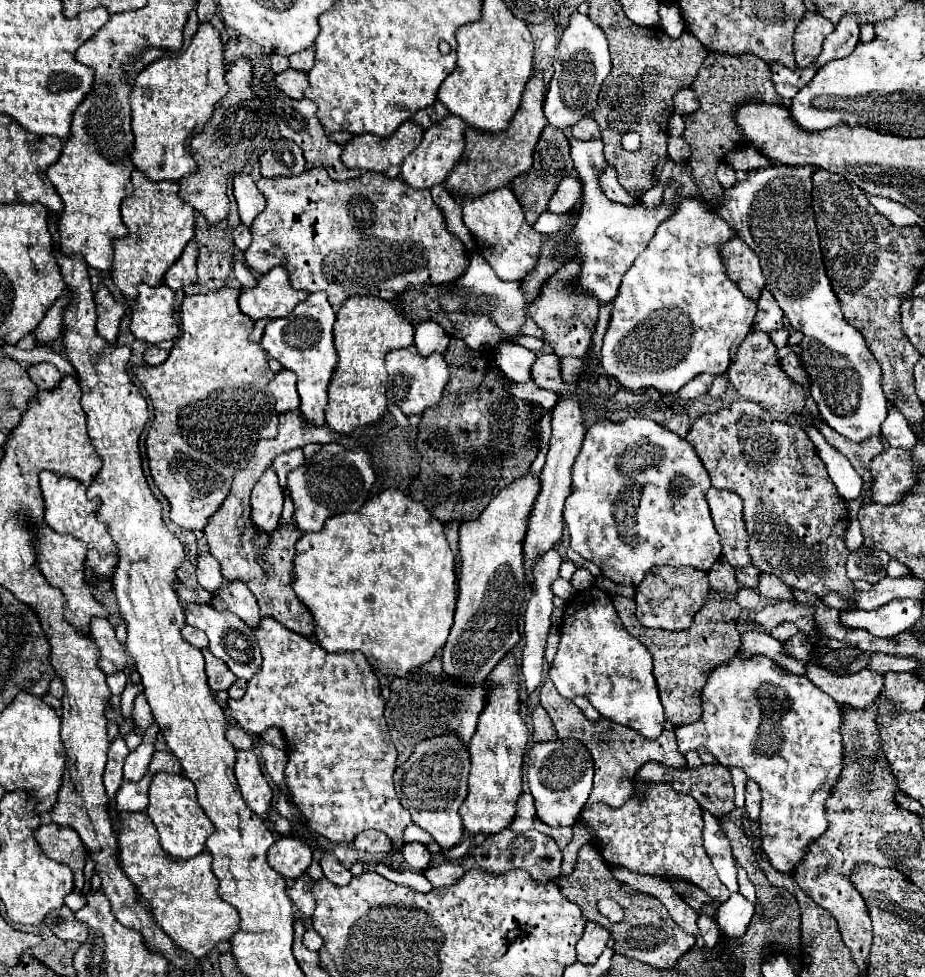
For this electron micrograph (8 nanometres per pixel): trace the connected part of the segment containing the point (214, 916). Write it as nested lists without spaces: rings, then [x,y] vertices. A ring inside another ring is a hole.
[[[144,812],[120,814],[118,826],[120,868],[132,880],[140,896],[148,902],[156,924],[194,958],[204,958],[218,942],[230,940],[238,930],[240,918],[232,904],[226,904],[218,896],[218,880],[212,872],[212,860],[208,852],[182,860],[166,854],[160,846],[158,832]]]

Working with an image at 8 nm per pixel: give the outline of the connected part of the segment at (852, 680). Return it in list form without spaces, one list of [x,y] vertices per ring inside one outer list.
[[[808,664],[806,676],[826,694],[830,694],[838,704],[850,704],[854,708],[870,706],[878,692],[882,692],[882,674],[874,670],[860,670],[858,674],[844,674],[836,676],[828,670],[822,670],[820,666]]]

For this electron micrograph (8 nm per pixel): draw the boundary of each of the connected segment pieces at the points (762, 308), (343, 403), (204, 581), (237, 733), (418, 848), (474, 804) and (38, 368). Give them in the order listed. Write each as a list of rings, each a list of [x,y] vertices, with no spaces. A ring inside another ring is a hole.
[[[764,288],[758,300],[758,314],[754,318],[754,330],[772,332],[780,328],[784,328],[784,312],[778,306],[778,302],[774,300],[774,296]]]
[[[350,296],[336,314],[334,342],[338,364],[328,384],[326,424],[340,434],[350,434],[354,428],[376,424],[386,414],[384,356],[414,342],[414,324],[398,314],[392,302],[376,296]]]
[[[202,552],[198,556],[198,570],[196,570],[198,582],[202,588],[206,588],[208,592],[216,592],[216,588],[222,584],[222,572],[220,572],[220,564],[218,560],[210,554],[210,552]]]
[[[230,724],[230,728],[226,728],[226,738],[228,738],[230,744],[232,744],[234,748],[238,748],[238,750],[250,750],[250,748],[254,746],[252,736],[250,736],[248,732],[244,732],[242,728],[232,726],[232,724]]]
[[[418,842],[404,844],[402,854],[404,854],[404,860],[410,864],[410,868],[414,868],[418,872],[426,870],[430,864],[430,852],[426,850],[424,844],[418,844]]]
[[[508,654],[490,674],[488,702],[468,746],[472,768],[468,778],[468,796],[460,808],[460,816],[464,830],[468,830],[472,836],[498,834],[514,820],[516,800],[522,794],[522,756],[526,744],[528,726],[520,718],[518,668],[514,656]]]
[[[40,362],[40,364],[32,364],[28,368],[28,374],[32,378],[32,382],[40,388],[40,390],[52,390],[60,384],[62,374],[58,372],[58,368],[54,364],[48,362]]]

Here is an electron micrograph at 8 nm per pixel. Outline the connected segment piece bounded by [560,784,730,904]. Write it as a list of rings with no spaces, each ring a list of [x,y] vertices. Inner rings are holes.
[[[650,784],[648,794],[644,800],[630,798],[620,808],[608,808],[602,802],[594,802],[590,808],[582,812],[578,818],[574,830],[572,842],[562,850],[562,872],[560,876],[570,876],[576,864],[578,850],[584,844],[592,842],[592,834],[596,836],[596,848],[600,856],[610,864],[612,868],[622,866],[636,874],[656,876],[662,880],[684,880],[690,882],[704,892],[708,892],[718,904],[728,900],[730,892],[728,888],[714,876],[714,866],[710,864],[710,858],[706,856],[706,850],[702,846],[702,808],[700,804],[682,794],[682,792],[670,792],[664,788],[670,788],[670,784]]]

